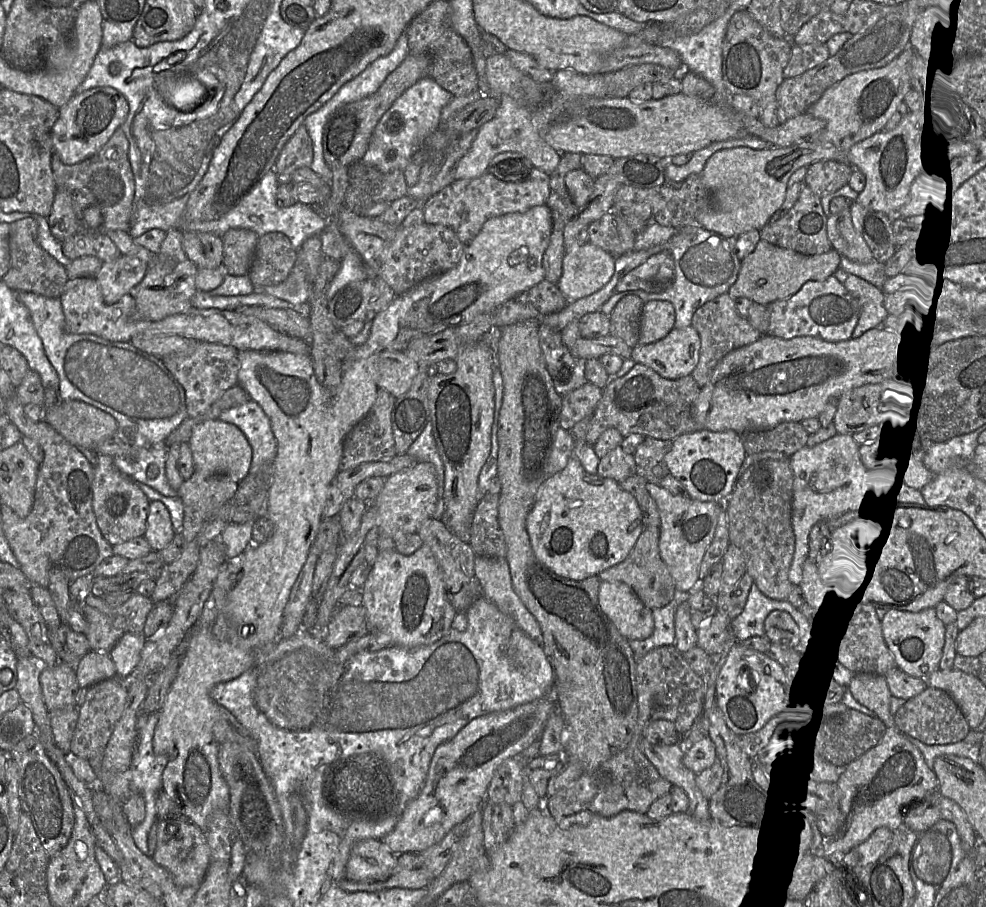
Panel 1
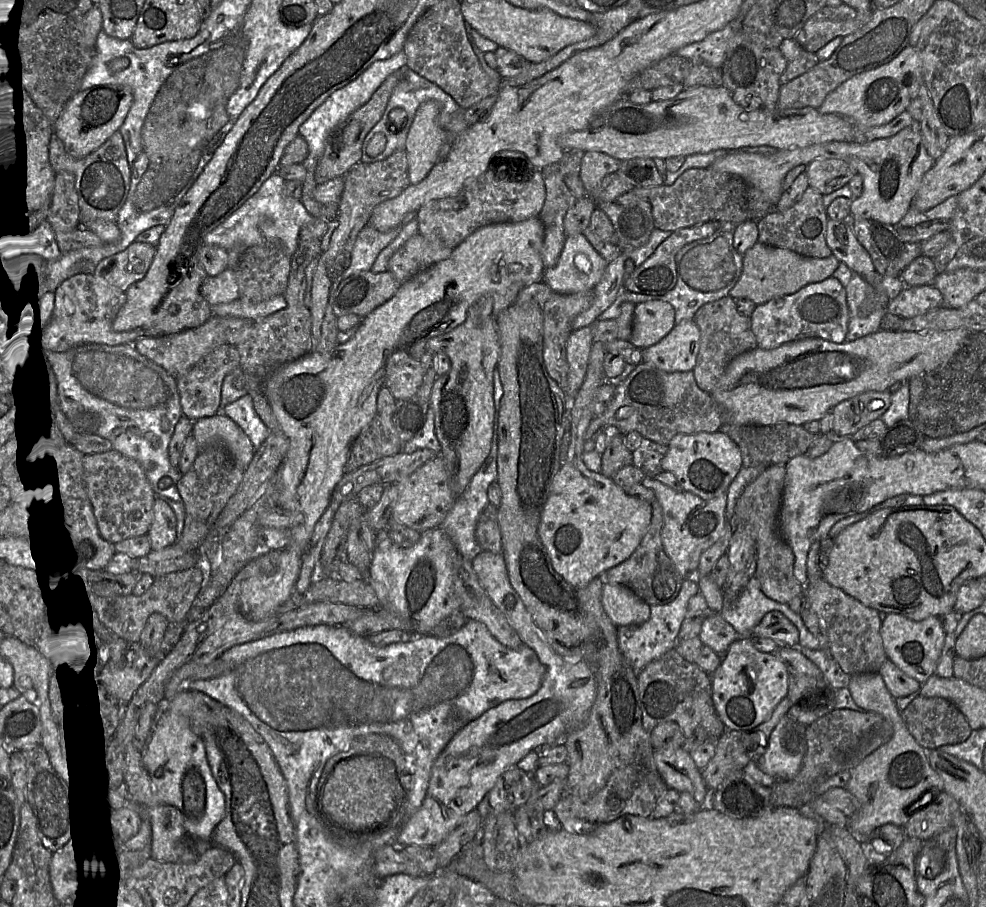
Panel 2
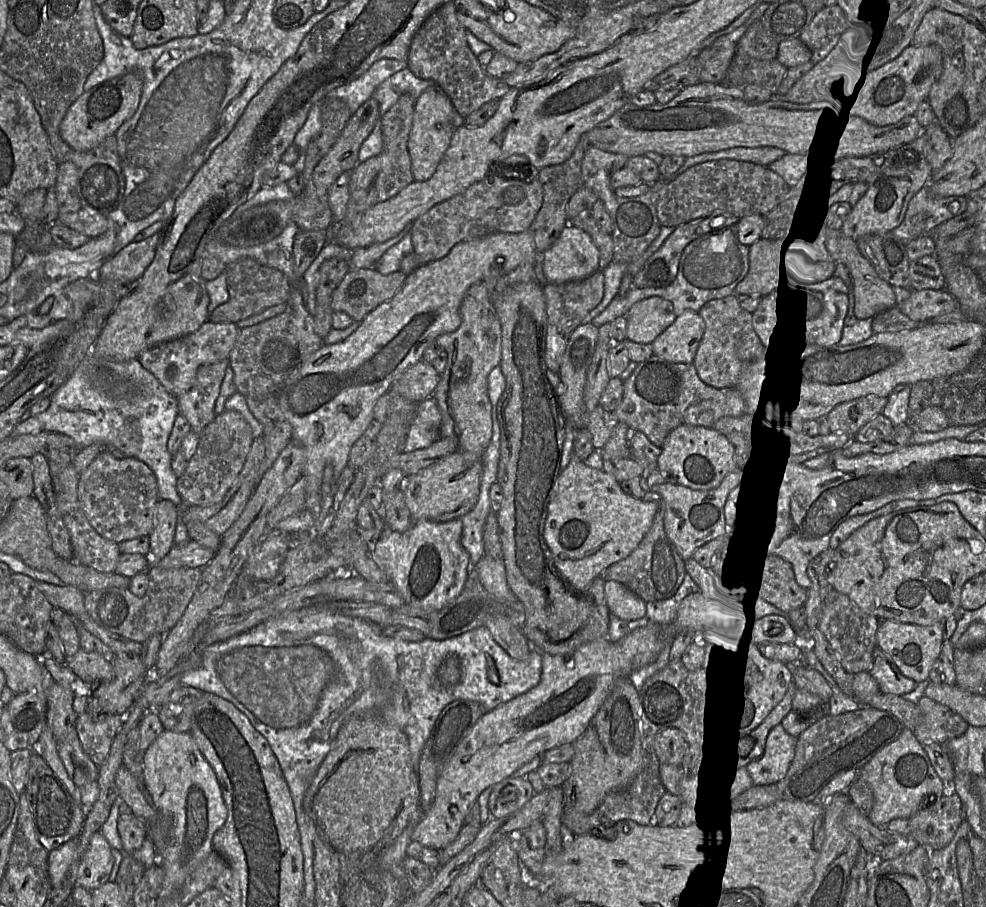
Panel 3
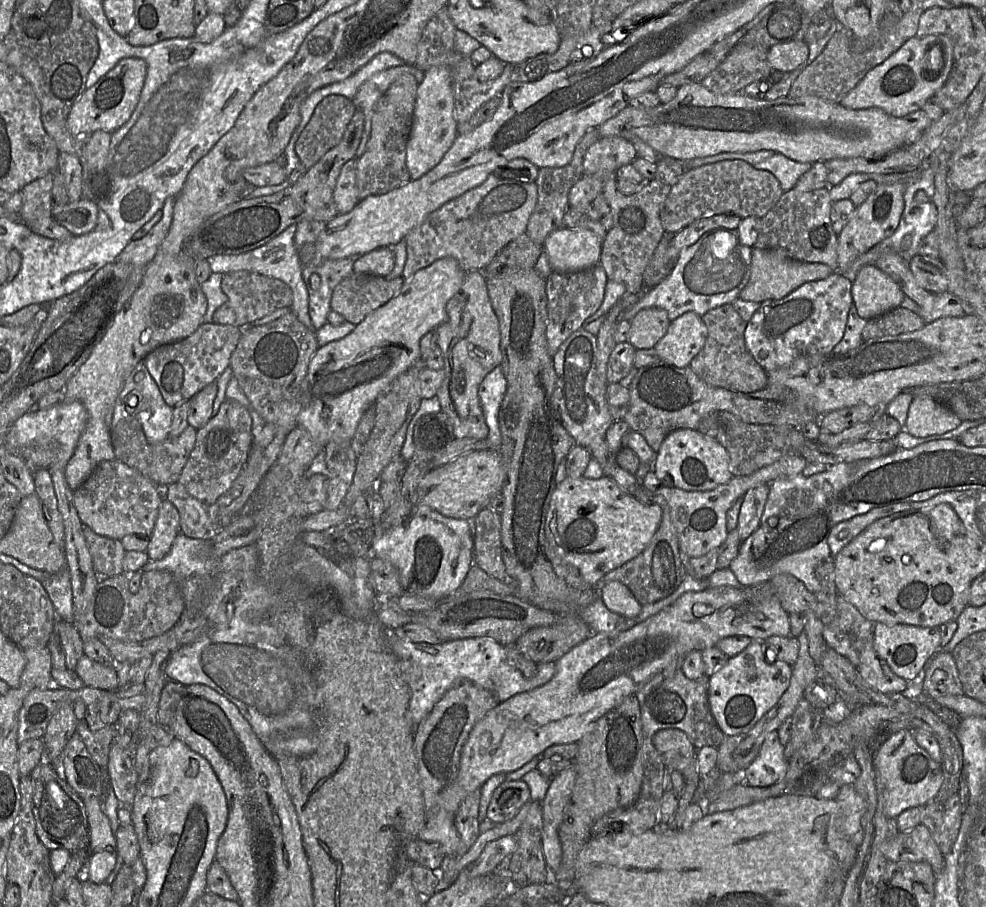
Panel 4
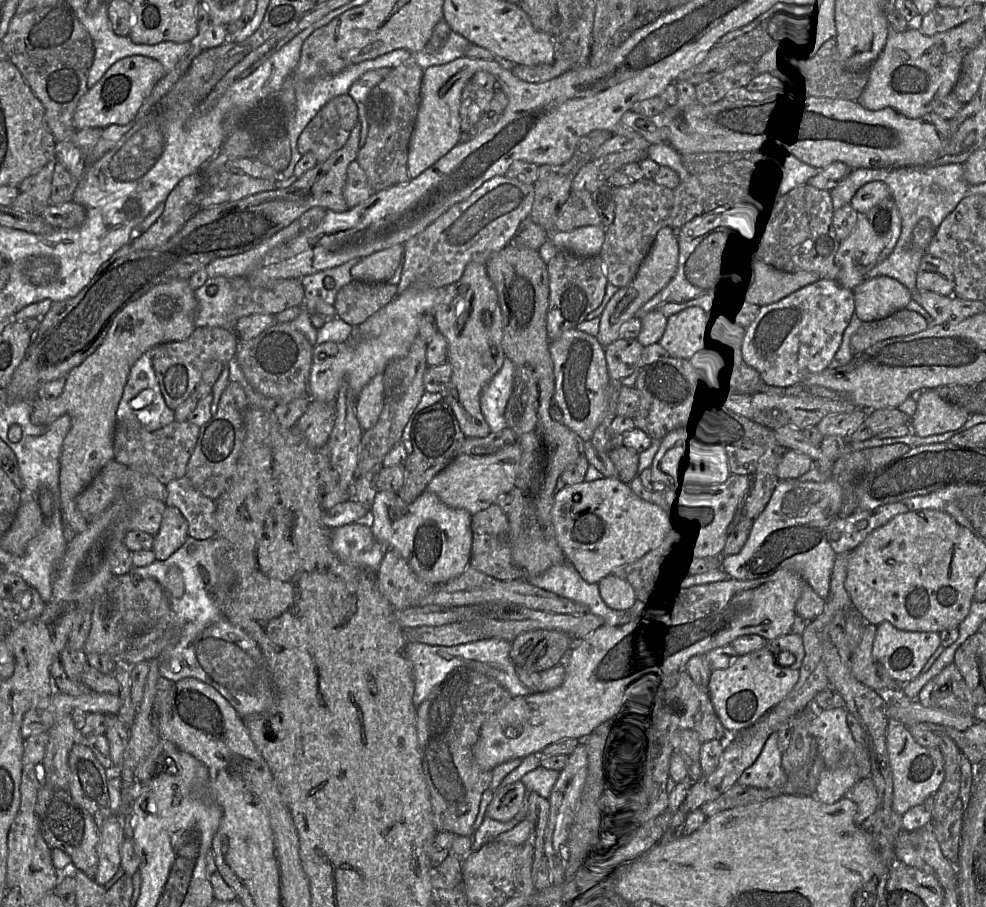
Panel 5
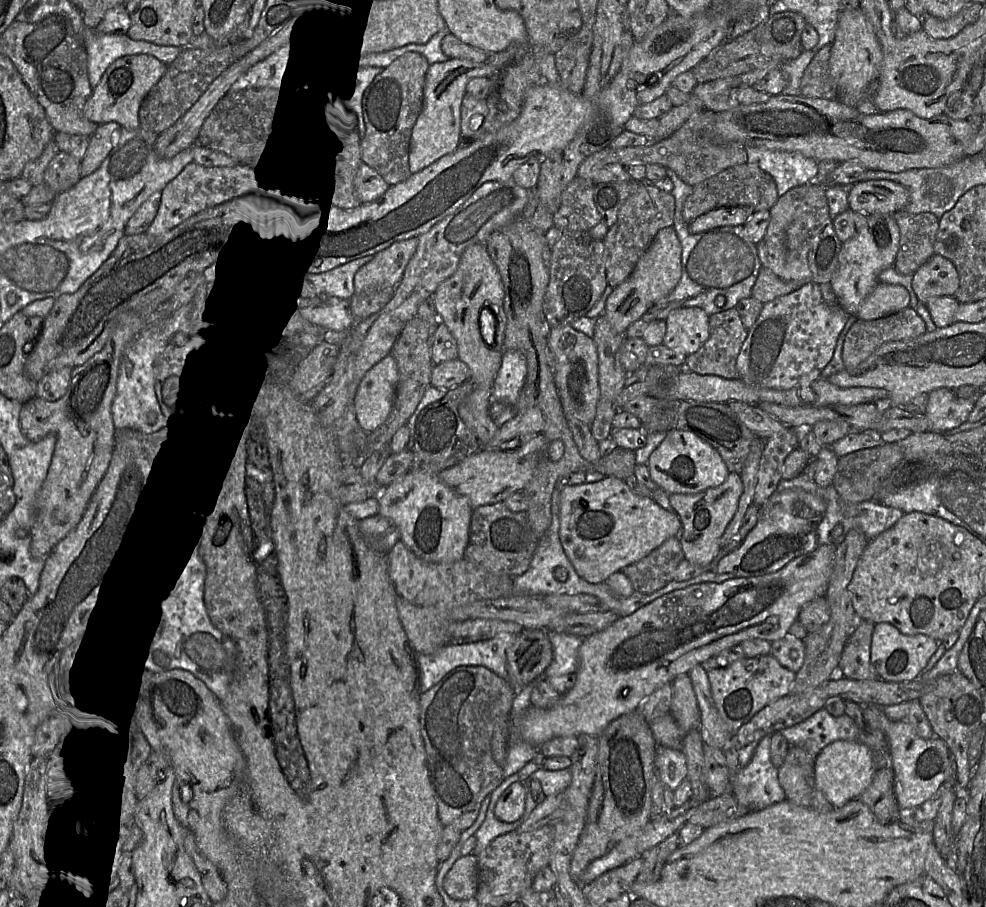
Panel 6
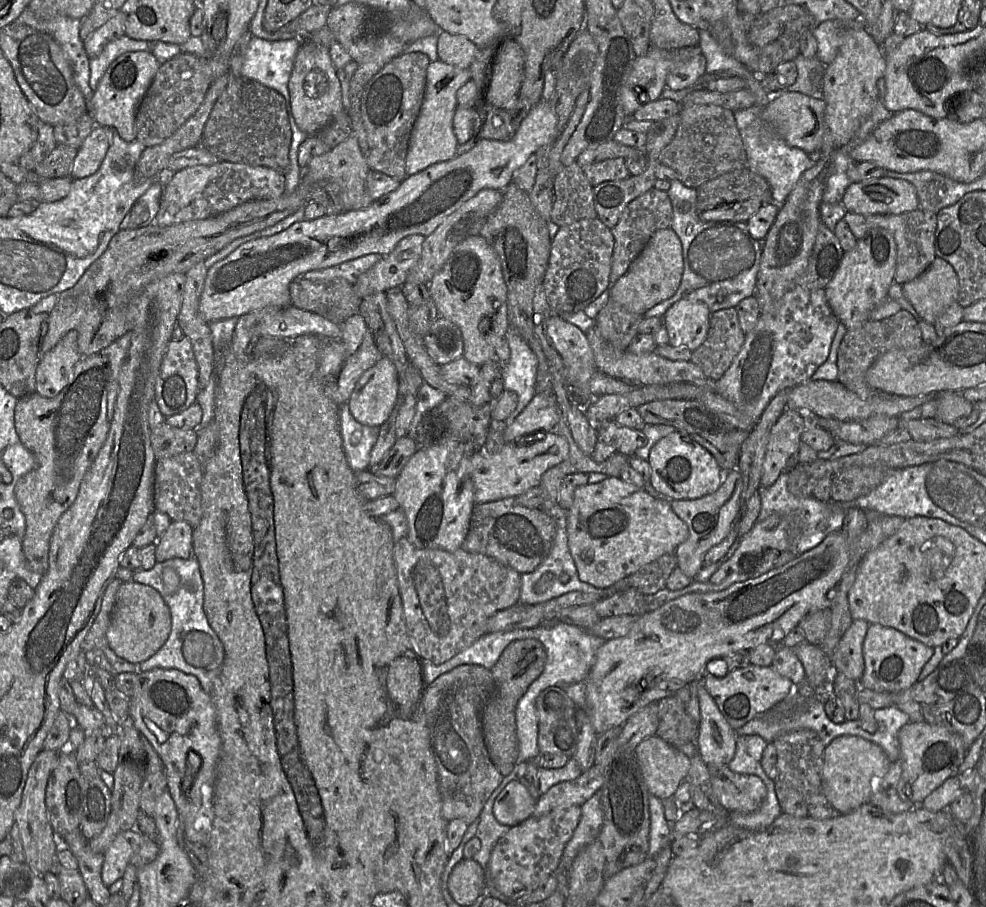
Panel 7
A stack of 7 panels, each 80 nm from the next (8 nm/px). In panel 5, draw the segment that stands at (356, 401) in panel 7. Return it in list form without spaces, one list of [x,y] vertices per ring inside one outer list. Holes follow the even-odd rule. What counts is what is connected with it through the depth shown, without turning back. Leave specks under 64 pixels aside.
[[[384,372],[377,374],[357,397],[356,415],[363,431],[377,423],[384,405]]]

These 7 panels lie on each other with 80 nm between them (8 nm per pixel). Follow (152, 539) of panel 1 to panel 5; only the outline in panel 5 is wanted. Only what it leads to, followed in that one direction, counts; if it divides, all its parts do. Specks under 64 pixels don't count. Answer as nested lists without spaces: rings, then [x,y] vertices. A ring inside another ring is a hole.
[[[167,506],[163,513],[160,528],[156,535],[152,551],[156,560],[165,560],[177,551],[188,538],[188,522],[180,511]]]

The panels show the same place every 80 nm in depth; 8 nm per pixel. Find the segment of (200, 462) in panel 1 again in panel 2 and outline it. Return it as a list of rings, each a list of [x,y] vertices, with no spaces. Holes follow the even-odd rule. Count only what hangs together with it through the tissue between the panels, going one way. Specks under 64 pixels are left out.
[[[224,414],[200,418],[193,422],[192,434],[199,449],[223,445],[239,467],[246,470],[256,449],[242,428]]]

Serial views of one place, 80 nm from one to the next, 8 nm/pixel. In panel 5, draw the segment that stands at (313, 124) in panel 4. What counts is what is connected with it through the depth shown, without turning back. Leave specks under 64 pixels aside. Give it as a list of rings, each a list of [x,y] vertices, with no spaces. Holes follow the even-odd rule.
[[[348,94],[334,97],[303,129],[297,139],[297,149],[302,155],[313,153],[321,163],[344,146],[357,121],[355,101]]]

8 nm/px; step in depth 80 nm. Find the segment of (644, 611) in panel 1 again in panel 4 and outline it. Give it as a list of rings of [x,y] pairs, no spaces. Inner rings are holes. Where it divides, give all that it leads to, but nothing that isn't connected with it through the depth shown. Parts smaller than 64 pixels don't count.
[[[609,581],[601,585],[601,598],[607,608],[622,616],[633,618],[640,614],[642,604],[622,582]]]

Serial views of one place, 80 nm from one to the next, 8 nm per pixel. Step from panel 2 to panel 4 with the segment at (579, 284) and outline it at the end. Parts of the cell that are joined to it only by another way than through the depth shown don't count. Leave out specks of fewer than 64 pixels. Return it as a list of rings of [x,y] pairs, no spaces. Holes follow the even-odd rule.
[[[561,227],[548,235],[543,249],[553,271],[574,273],[599,263],[602,244],[591,230]]]

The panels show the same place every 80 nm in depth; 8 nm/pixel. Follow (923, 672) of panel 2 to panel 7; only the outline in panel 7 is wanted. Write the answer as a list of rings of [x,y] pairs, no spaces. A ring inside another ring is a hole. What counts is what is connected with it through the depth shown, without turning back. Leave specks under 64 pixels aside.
[[[872,623],[869,625],[864,643],[864,672],[859,685],[874,691],[901,692],[912,686],[924,665],[930,660],[934,647],[910,638],[895,628]]]

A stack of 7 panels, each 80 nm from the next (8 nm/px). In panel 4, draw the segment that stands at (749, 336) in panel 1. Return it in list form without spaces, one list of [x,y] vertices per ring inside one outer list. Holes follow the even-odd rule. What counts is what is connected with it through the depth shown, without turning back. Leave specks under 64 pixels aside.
[[[724,304],[702,315],[707,339],[700,352],[691,360],[693,371],[707,384],[737,392],[755,392],[767,387],[767,372],[748,351],[744,339],[745,322],[732,304]]]

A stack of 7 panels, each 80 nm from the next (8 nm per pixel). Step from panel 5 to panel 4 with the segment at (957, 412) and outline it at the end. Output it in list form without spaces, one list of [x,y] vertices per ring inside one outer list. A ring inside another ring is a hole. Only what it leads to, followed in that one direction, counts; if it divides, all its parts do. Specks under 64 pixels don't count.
[[[918,396],[910,404],[904,428],[915,437],[926,437],[951,431],[961,422],[947,407],[927,396]]]

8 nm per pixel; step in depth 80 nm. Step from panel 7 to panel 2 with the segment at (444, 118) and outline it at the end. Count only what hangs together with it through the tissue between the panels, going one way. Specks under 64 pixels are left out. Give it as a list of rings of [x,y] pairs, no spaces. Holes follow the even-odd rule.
[[[428,100],[417,109],[411,124],[407,140],[406,154],[410,184],[418,184],[424,180],[441,156],[447,154],[448,135],[439,124],[440,108],[436,101]]]

